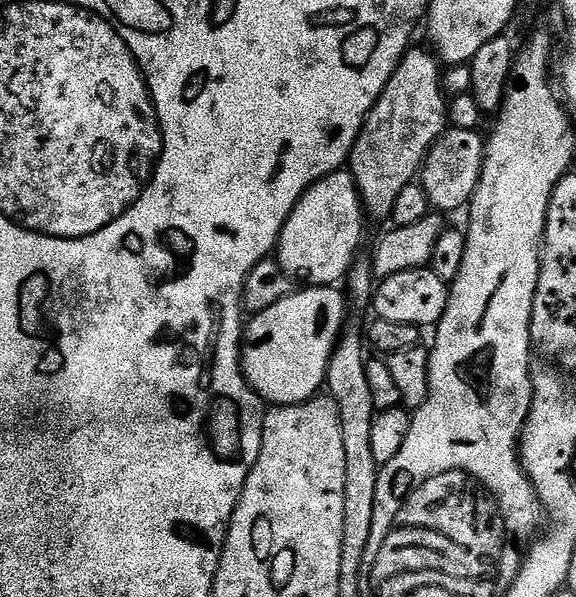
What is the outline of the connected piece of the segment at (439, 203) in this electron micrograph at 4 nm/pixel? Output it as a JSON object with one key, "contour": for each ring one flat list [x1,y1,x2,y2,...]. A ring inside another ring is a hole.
{"contour":[[449,128,436,140,424,160,422,172,419,174,419,184,423,185,428,196,429,206,441,214,449,215,455,209,460,209,471,202,474,191,482,175,484,162,484,147,486,144,483,136,475,129]]}

